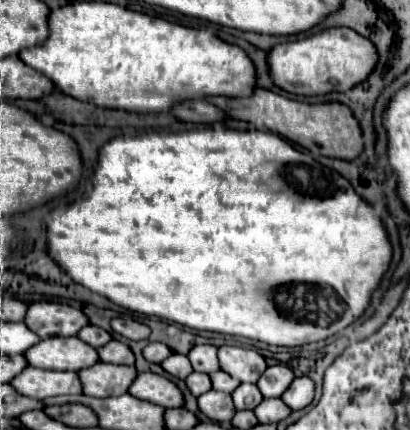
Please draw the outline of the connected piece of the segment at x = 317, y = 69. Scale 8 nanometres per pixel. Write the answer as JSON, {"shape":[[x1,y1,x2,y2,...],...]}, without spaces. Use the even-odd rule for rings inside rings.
{"shape":[[332,27,306,39,278,43,268,51,266,63,276,87,294,95,324,95,330,91,348,91,364,81,376,65,374,45,348,27]]}

